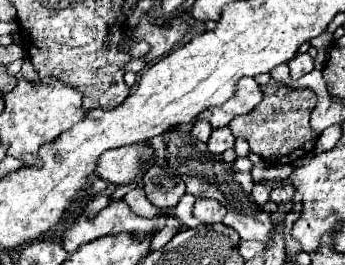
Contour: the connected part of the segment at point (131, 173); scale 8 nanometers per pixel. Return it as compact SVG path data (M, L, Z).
M133 144L133 146L107 150L97 158L95 176L115 186L129 184L137 174L149 168L149 164L153 162L151 156L153 156L153 148L145 144Z

